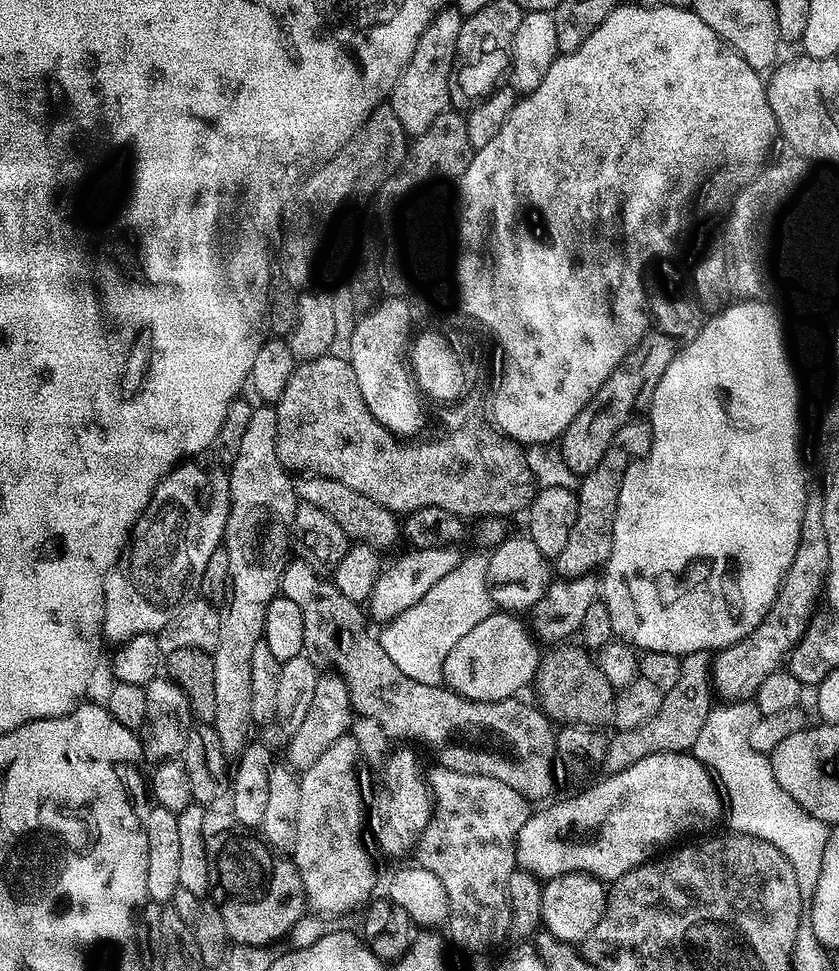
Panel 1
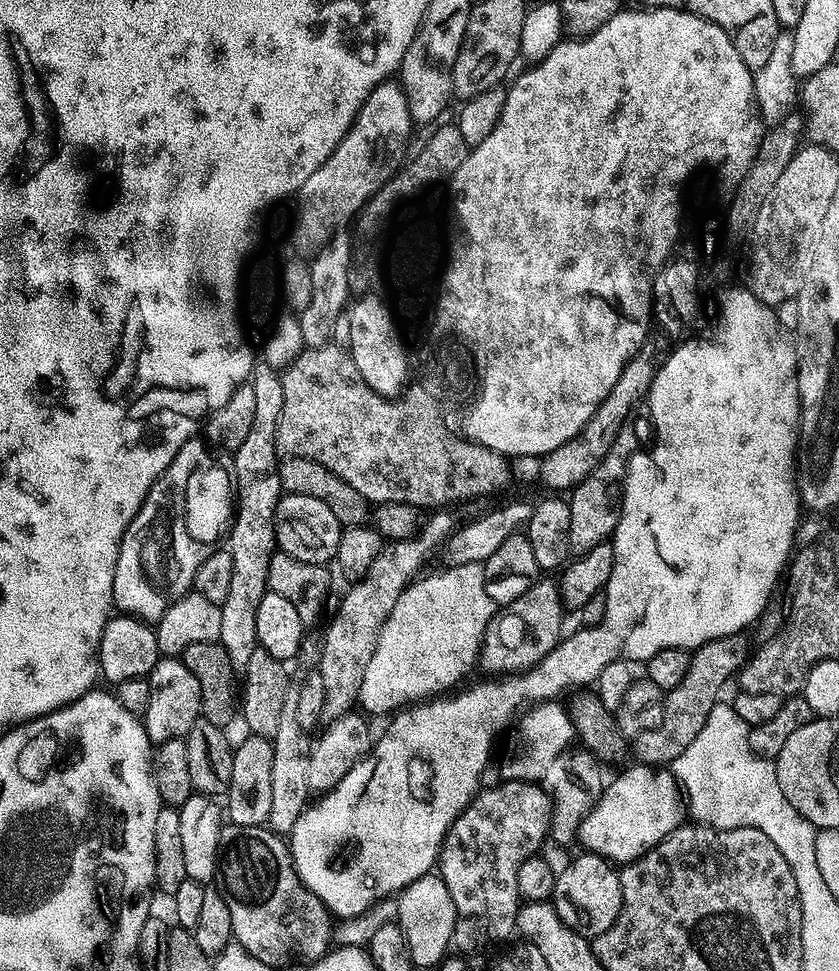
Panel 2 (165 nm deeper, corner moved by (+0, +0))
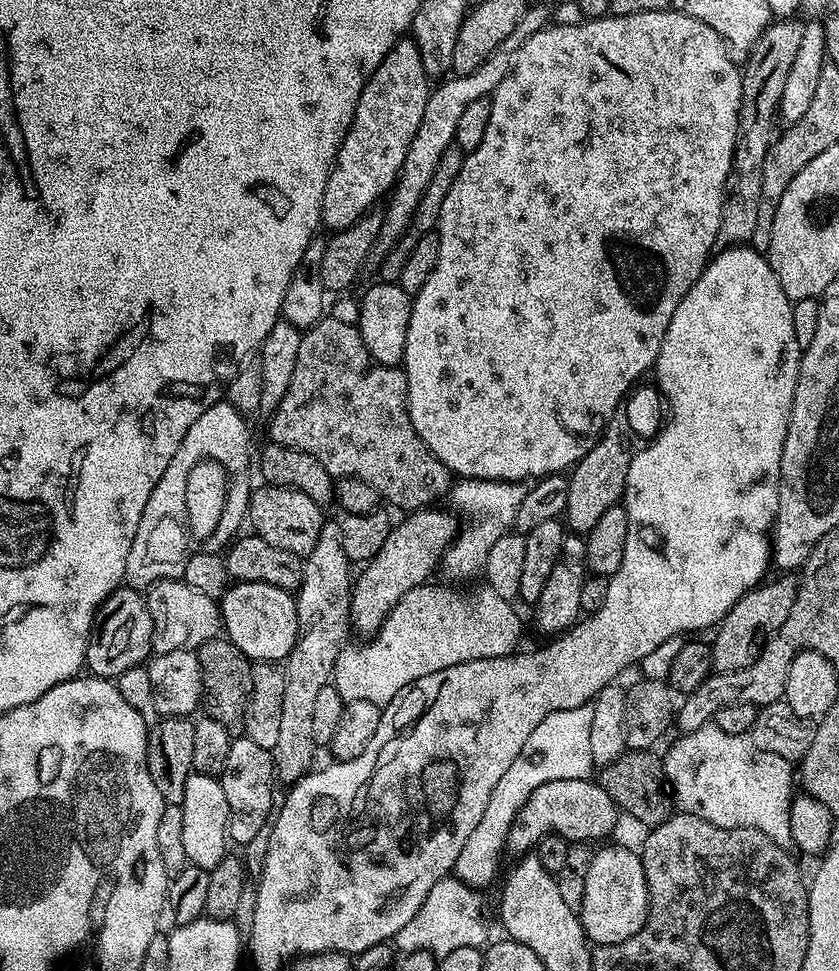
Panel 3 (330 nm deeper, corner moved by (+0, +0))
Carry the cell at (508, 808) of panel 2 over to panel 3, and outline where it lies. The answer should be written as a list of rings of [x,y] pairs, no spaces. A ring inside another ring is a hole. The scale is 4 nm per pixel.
[[[595,779],[546,782],[530,794],[529,800],[509,827],[507,851],[524,854],[535,849],[543,836],[564,836],[570,842],[576,840],[607,841],[616,828],[618,807],[610,794]]]

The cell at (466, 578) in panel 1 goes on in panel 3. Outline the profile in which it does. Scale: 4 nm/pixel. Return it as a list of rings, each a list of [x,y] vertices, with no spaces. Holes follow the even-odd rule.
[[[432,583],[419,584],[417,588],[407,592],[385,618],[380,631],[369,639],[372,640],[369,644],[348,642],[341,647],[332,671],[331,683],[336,685],[338,694],[342,694],[346,702],[361,700],[383,706],[389,704],[402,689],[418,678],[426,678],[426,674],[434,674],[438,670],[446,670],[446,666],[458,666],[471,660],[510,656],[521,647],[520,616],[512,609],[513,605],[494,594],[492,588],[481,586],[474,589],[469,596],[463,596],[452,588],[439,588]]]

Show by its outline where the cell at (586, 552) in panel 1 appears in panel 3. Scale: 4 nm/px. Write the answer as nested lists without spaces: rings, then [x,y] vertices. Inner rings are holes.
[[[623,410],[615,412],[600,433],[600,439],[581,460],[575,464],[568,476],[570,498],[566,498],[566,524],[573,533],[587,534],[594,530],[598,518],[610,510],[610,506],[621,503],[624,495],[624,479],[630,470],[630,462],[638,451],[638,437],[630,428]]]

